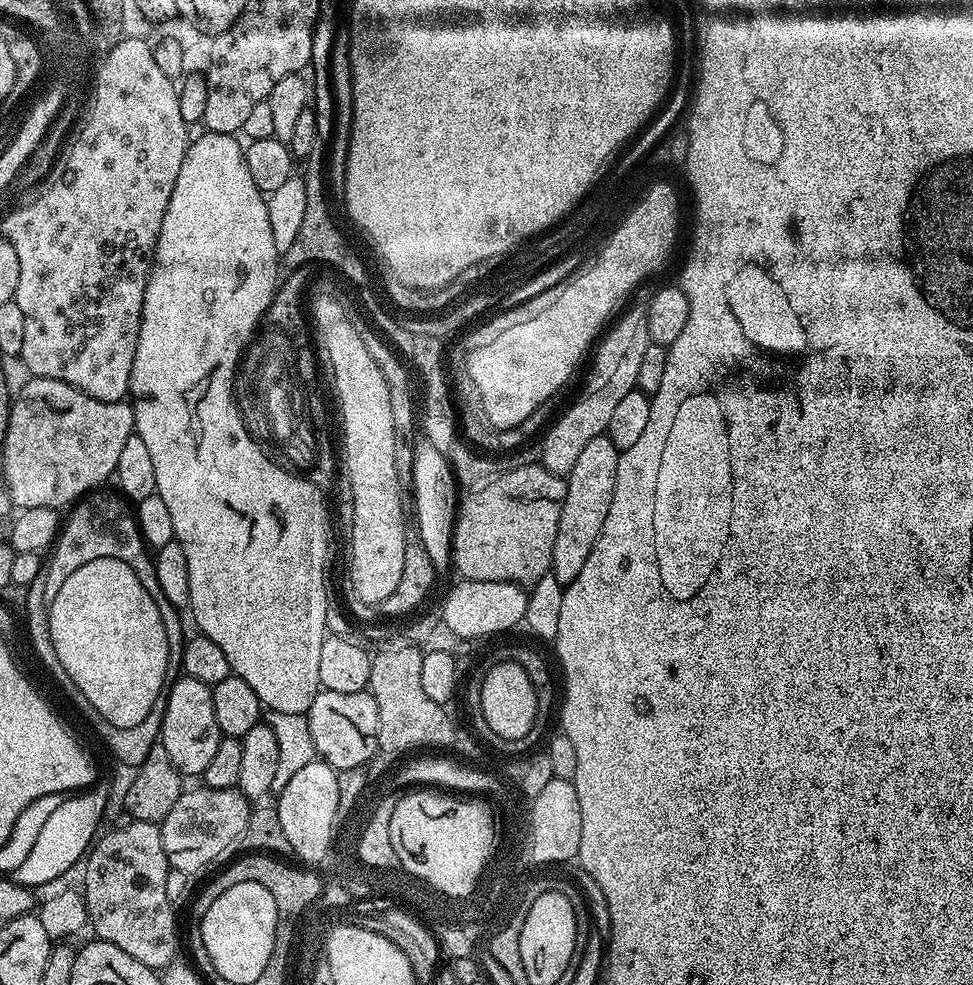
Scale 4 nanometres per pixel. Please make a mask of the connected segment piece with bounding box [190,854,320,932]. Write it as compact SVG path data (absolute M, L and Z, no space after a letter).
M244 854L241 856L241 860L234 861L228 869L218 873L216 880L210 881L200 894L198 892L190 912L195 916L200 916L200 912L204 912L204 904L212 904L212 900L216 900L216 892L224 892L224 888L228 888L228 880L243 880L243 882L268 880L266 890L270 890L274 894L274 902L278 908L284 908L284 916L288 916L288 920L284 920L284 932L291 932L293 918L305 915L309 911L308 907L320 896L320 880L312 873L315 871L304 866L297 866L295 863L287 864L287 859L277 858L272 854Z

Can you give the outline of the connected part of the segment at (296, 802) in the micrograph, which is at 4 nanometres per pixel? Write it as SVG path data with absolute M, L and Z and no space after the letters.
M321 759L311 760L306 766L302 766L302 770L298 770L298 774L294 774L294 778L290 778L290 782L286 782L284 788L279 789L280 801L275 801L274 804L295 859L308 866L316 866L312 864L326 859L333 851L334 829L337 827L339 814L337 773L337 769L331 768Z

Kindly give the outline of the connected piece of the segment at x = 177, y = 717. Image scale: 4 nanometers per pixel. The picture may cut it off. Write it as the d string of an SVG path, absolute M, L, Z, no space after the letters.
M181 675L180 679L171 681L166 695L168 705L160 727L159 743L163 744L166 754L170 754L170 762L174 762L181 774L199 777L206 766L210 766L222 739L214 712L212 688L198 682L198 678Z

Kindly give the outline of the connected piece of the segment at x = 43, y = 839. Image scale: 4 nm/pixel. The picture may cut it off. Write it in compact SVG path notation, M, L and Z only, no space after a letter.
M92 786L79 794L69 795L62 802L62 806L58 806L58 811L42 825L42 830L30 849L30 855L22 861L22 866L16 868L16 883L25 886L48 883L64 873L71 873L71 868L76 863L81 863L82 857L89 851L97 835L96 827L101 827L104 808L107 806L109 789L104 786L96 787Z

